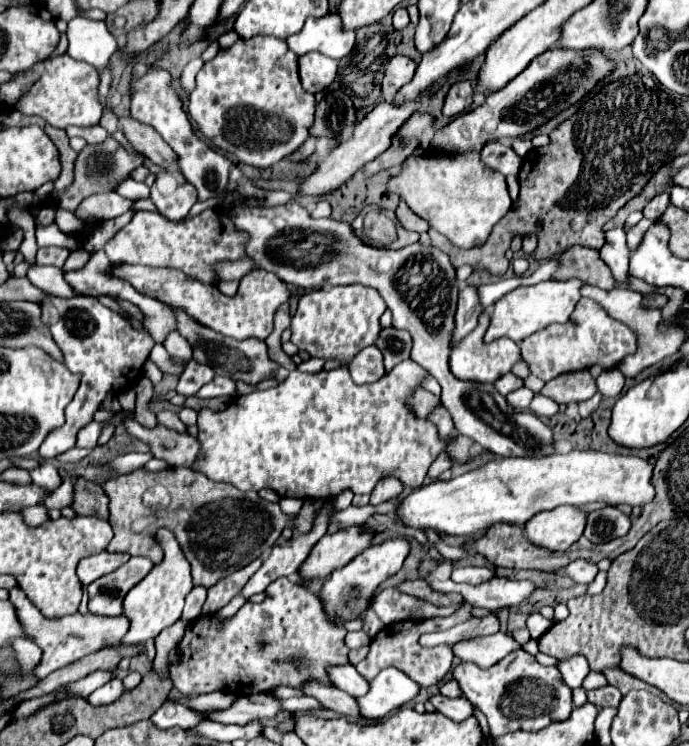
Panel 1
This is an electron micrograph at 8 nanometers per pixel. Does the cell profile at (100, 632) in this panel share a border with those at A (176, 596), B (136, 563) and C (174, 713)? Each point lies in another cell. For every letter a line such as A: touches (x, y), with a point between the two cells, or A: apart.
A: touches (127, 628)
B: touches (104, 615)
C: apart

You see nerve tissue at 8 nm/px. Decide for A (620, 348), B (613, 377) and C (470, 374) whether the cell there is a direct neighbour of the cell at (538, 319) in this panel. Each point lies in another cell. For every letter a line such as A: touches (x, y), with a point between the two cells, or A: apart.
A: touches (554, 323)
B: apart
C: touches (497, 338)

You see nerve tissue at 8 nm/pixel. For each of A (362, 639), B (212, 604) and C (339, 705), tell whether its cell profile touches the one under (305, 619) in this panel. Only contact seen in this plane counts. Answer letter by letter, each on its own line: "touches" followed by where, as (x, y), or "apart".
A: touches (344, 641)
B: touches (210, 614)
C: touches (317, 681)

